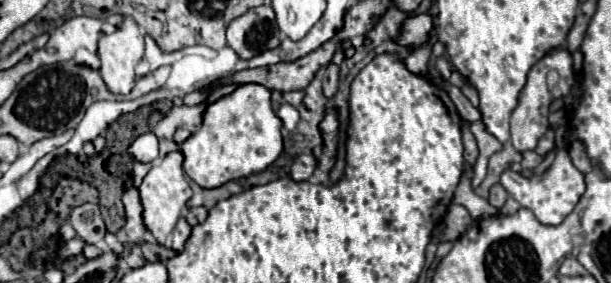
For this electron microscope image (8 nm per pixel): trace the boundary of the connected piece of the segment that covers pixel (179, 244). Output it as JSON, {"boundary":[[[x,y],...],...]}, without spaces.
{"boundary":[[[181,216],[179,218],[179,222],[177,222],[177,226],[175,226],[175,230],[173,230],[173,250],[177,250],[177,252],[181,252],[183,248],[185,248],[185,242],[189,240],[189,236],[191,236],[191,224]]]}

